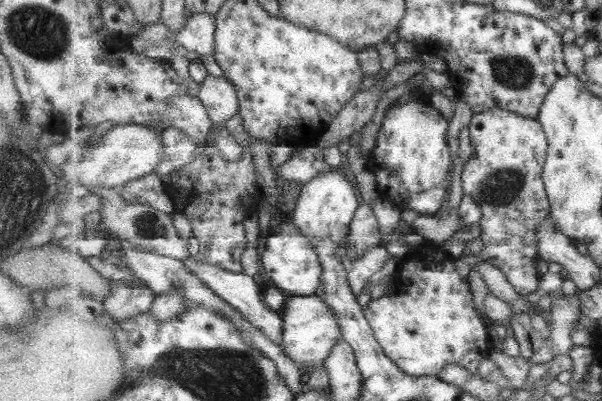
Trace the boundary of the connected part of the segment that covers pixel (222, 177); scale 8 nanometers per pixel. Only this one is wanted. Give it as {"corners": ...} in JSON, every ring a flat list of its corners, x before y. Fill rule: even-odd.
{"corners":[[205,144,194,150,191,162,166,178,166,186,175,206,174,212,184,213,190,221,191,236,200,240,204,260,228,272,243,272,241,256,247,248,243,222,258,213,257,208,263,197,253,160,255,154,251,148,244,149,239,162,229,162,215,145]]}

